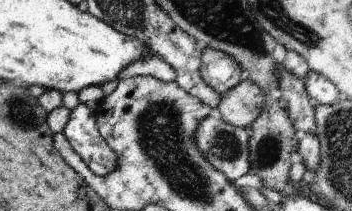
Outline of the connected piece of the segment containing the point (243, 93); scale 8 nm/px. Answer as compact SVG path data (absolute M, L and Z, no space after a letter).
M251 80L238 83L228 95L221 97L216 115L225 123L240 128L250 126L262 111L264 93Z

